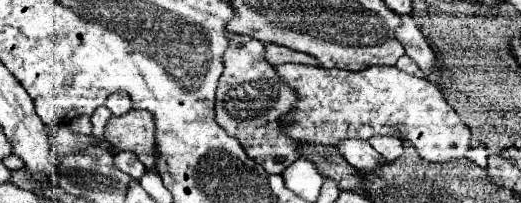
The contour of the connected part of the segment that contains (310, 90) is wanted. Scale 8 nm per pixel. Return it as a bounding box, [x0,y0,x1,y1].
[276,65,470,163]

